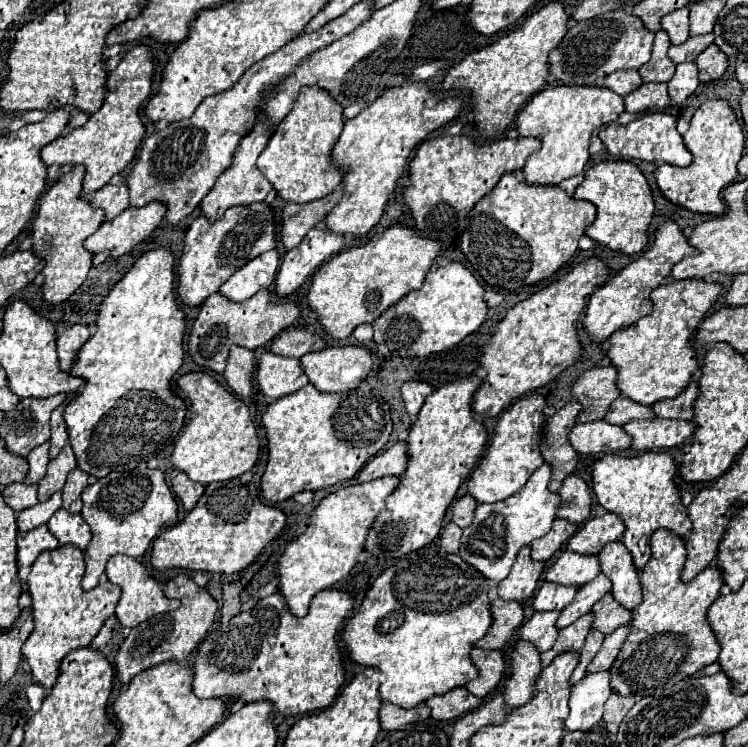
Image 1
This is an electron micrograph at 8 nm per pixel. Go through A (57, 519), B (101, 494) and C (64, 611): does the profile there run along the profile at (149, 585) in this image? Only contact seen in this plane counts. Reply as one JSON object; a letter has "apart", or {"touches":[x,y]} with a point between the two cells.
{"A":"apart","B":{"touches":[121,554]},"C":{"touches":[120,594]}}

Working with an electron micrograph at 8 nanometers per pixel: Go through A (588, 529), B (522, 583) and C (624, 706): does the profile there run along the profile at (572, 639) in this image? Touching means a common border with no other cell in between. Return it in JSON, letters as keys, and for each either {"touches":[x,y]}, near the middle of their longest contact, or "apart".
{"A":"apart","B":"apart","C":"apart"}

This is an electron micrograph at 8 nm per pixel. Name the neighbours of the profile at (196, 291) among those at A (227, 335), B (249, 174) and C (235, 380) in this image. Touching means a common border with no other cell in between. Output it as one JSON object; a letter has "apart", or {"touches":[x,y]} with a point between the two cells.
{"A":{"touches":[208,296]},"B":{"touches":[229,208]},"C":"apart"}

